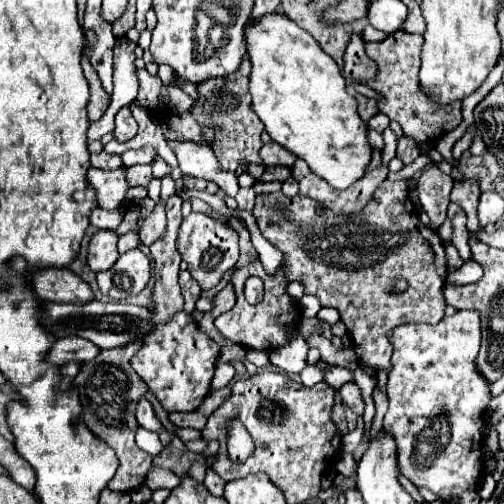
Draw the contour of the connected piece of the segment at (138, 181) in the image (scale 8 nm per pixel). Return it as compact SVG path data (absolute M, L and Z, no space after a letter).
M137 164L137 166L127 168L127 182L129 182L129 186L149 186L151 178L153 178L151 166Z

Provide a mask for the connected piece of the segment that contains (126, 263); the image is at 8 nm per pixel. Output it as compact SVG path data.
M141 248L121 254L109 270L97 272L99 290L113 300L125 300L133 294L139 294L149 284L149 278L151 260Z

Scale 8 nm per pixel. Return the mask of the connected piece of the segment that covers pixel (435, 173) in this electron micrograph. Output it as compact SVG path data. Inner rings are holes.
M429 166L419 178L419 200L435 226L441 226L445 222L451 188L451 176L443 174L437 166Z

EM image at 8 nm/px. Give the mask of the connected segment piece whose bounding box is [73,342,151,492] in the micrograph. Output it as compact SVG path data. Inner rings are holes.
M129 342L129 346L101 350L97 358L81 364L79 374L73 380L73 388L79 392L79 400L83 406L81 420L83 424L101 440L105 440L119 458L119 468L115 476L109 480L109 490L117 492L131 492L145 482L145 476L151 468L151 456L137 448L135 432L139 428L135 420L135 408L139 398L145 396L147 386L137 378L133 368L129 366L131 356L143 346L143 342Z

